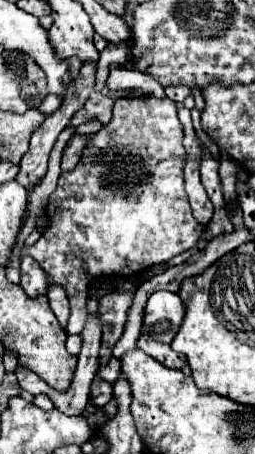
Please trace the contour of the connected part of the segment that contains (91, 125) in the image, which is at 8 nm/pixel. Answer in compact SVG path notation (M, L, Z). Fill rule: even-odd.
M92 118L75 129L74 135L88 135L98 132L104 126L97 118Z

